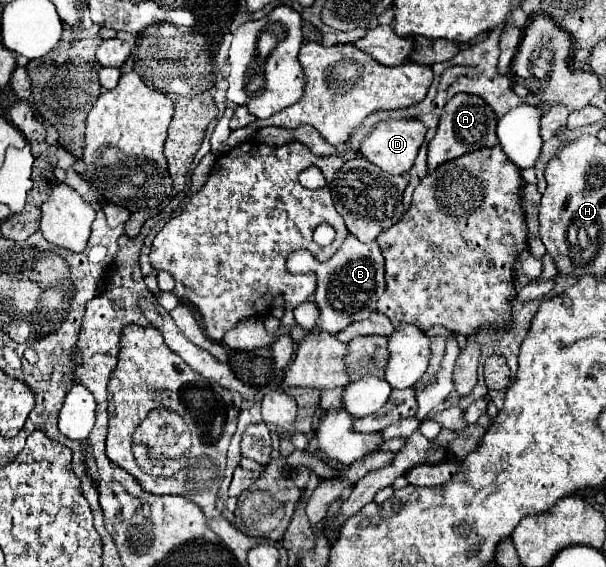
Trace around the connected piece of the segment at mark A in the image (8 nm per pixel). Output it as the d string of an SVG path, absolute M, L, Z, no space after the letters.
M456 94L444 106L444 112L440 116L440 124L438 124L436 136L428 144L428 168L434 170L438 164L454 160L454 158L458 158L462 154L472 152L472 150L496 146L498 144L496 122L498 122L496 114L492 112L492 108L480 96Z

